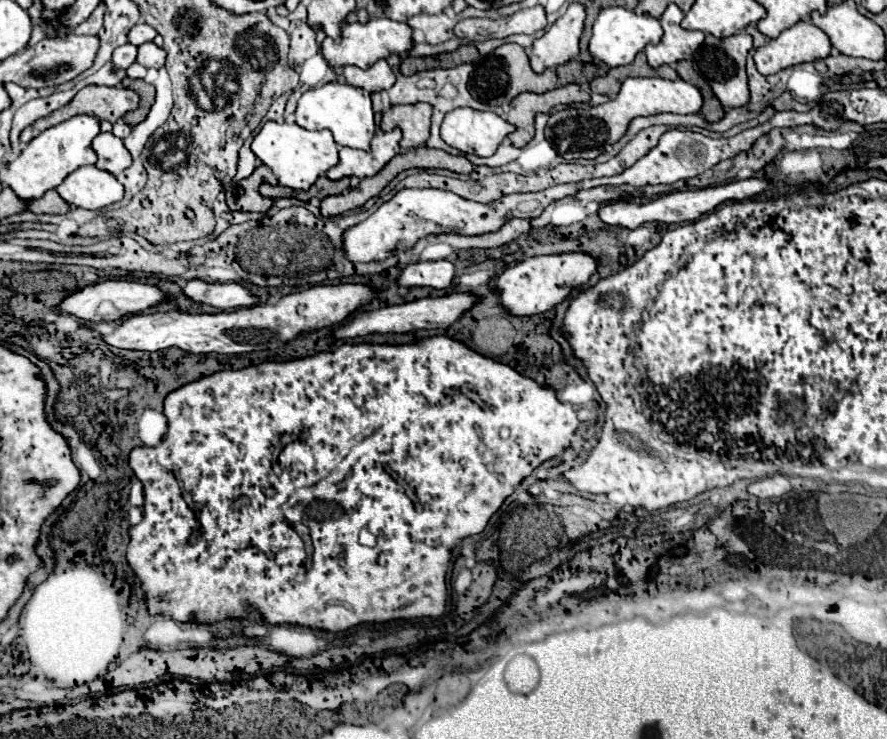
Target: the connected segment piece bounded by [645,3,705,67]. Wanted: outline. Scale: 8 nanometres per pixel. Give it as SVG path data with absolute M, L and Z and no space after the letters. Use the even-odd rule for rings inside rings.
M671 3L661 15L661 25L665 35L657 45L647 45L645 55L651 67L659 67L663 63L673 65L681 59L689 59L697 47L703 43L705 35L701 31L687 31L679 23L683 19L683 11Z

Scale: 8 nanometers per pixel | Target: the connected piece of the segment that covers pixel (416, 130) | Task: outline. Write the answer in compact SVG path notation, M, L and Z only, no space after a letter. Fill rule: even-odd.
M393 105L383 113L381 129L391 131L399 127L403 131L401 147L417 147L425 145L429 139L429 121L431 121L431 105Z

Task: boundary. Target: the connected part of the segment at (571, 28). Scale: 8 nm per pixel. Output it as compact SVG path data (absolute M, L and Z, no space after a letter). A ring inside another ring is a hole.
M571 3L565 15L561 15L531 47L531 67L535 73L543 73L549 67L563 65L579 55L579 37L583 33L585 7Z

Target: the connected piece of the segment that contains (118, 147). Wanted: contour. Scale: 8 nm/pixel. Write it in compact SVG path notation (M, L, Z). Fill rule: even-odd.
M99 133L93 139L93 149L99 155L97 167L105 169L113 175L119 175L123 169L127 169L131 165L129 151L125 149L123 141L119 137L115 137L113 133Z

